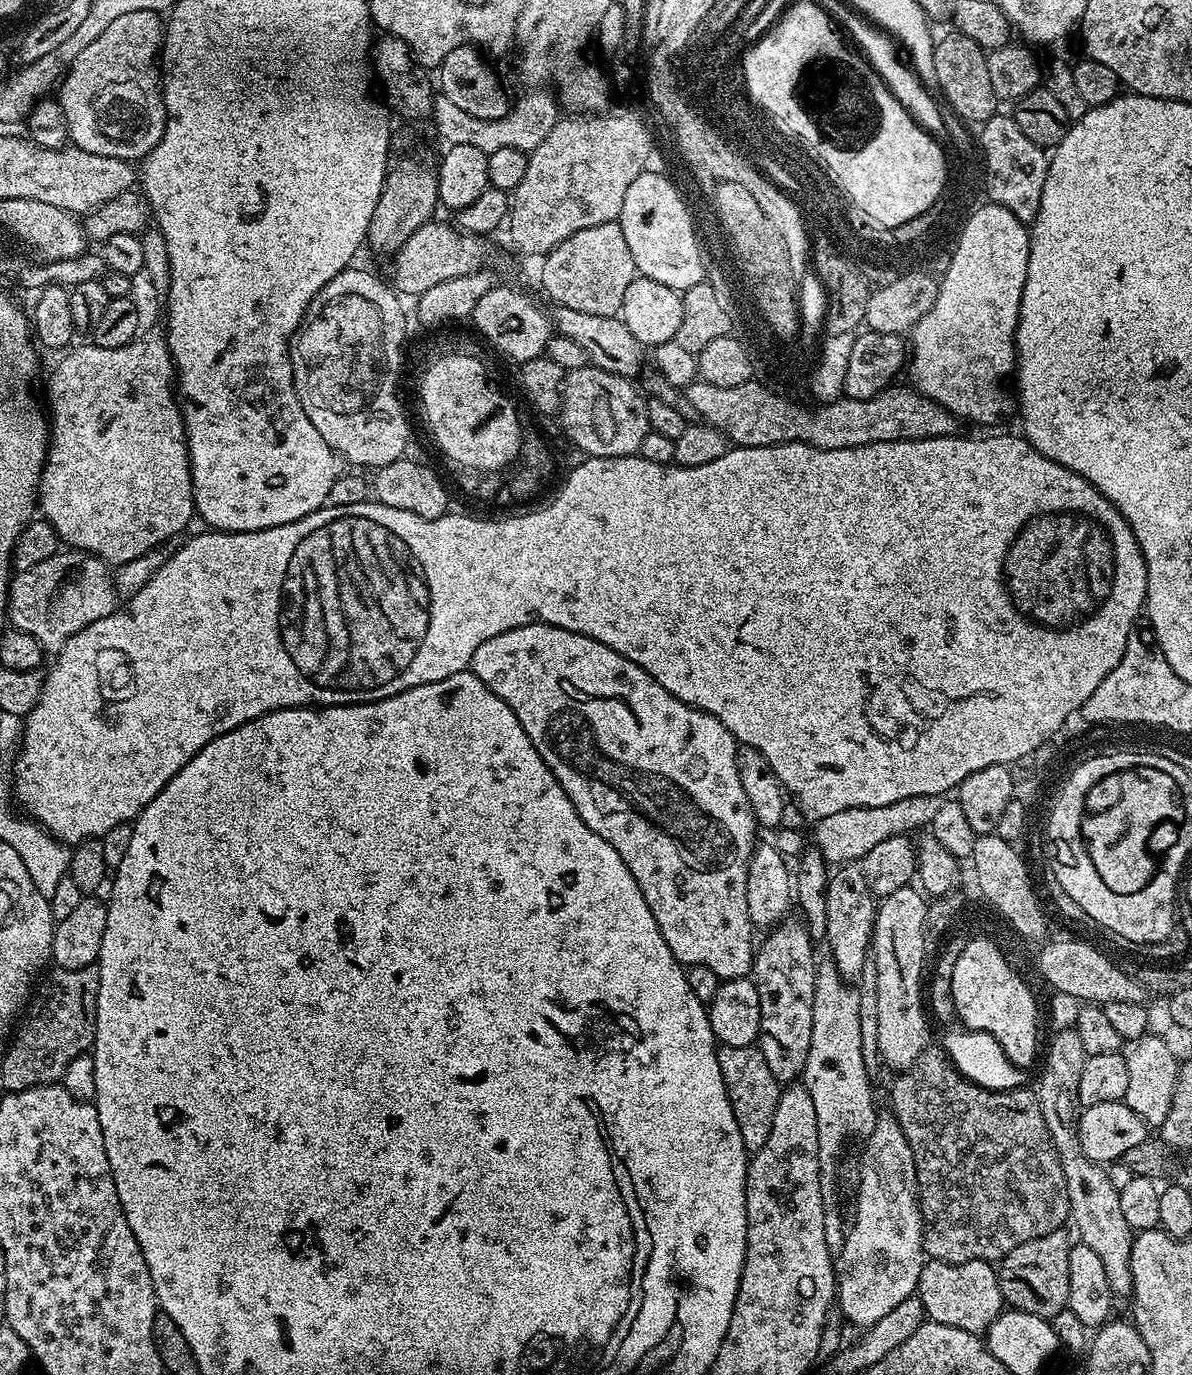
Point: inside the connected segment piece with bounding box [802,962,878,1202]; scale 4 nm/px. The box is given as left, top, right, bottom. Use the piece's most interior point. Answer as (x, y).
(836, 1076)

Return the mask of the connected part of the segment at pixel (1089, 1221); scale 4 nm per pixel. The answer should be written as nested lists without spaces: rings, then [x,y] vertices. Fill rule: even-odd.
[[[1064,1156],[1062,1170],[1068,1183],[1068,1210],[1071,1227],[1076,1227],[1079,1243],[1090,1246],[1098,1254],[1110,1278],[1110,1290],[1117,1297],[1132,1294],[1132,1241],[1134,1230],[1122,1215],[1120,1189],[1110,1182],[1105,1165],[1096,1164],[1085,1156]]]

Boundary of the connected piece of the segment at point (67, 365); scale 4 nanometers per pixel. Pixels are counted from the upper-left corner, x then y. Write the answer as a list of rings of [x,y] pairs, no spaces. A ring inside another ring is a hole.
[[[146,332],[137,335],[131,344],[121,348],[103,348],[91,342],[85,342],[81,348],[73,347],[61,355],[65,356],[57,362],[56,369],[53,370],[52,377],[48,380],[46,412],[50,417],[50,431],[48,433],[48,457],[44,459],[44,469],[40,475],[38,512],[54,528],[59,539],[69,549],[77,552],[87,552],[88,555],[98,557],[99,560],[103,560],[109,566],[128,563],[152,549],[159,549],[163,545],[163,540],[178,535],[180,531],[183,533],[194,515],[192,467],[188,464],[184,418],[177,397],[174,395],[172,355],[168,352],[168,341],[161,333],[159,336],[156,332]]]

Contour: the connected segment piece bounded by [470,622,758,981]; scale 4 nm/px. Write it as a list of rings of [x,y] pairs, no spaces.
[[[527,624],[514,630],[506,630],[502,634],[494,634],[494,638],[486,638],[486,642],[482,642],[478,650],[474,650],[470,671],[491,692],[498,694],[498,698],[502,698],[502,702],[506,702],[510,710],[514,710],[522,730],[526,730],[530,742],[534,742],[534,750],[538,750],[554,778],[558,778],[562,790],[566,790],[566,798],[570,798],[582,822],[586,822],[586,826],[590,826],[590,830],[594,830],[598,838],[606,838],[606,842],[610,842],[610,846],[618,850],[618,858],[622,858],[630,874],[634,874],[634,882],[638,882],[638,890],[642,890],[642,898],[646,898],[646,906],[650,906],[650,914],[654,914],[654,922],[658,922],[658,930],[662,930],[662,938],[666,938],[666,946],[670,946],[674,958],[685,966],[710,966],[710,970],[714,970],[721,981],[745,979],[754,968],[754,927],[750,914],[747,913],[746,890],[748,867],[753,849],[758,844],[758,825],[746,798],[746,790],[742,790],[742,778],[738,778],[738,741],[732,732],[726,730],[726,726],[722,726],[722,722],[709,712],[692,708],[686,702],[674,698],[674,694],[666,691],[657,680],[650,678],[646,670],[642,670],[610,646],[590,636],[583,636],[581,632],[556,628],[553,624]]]

